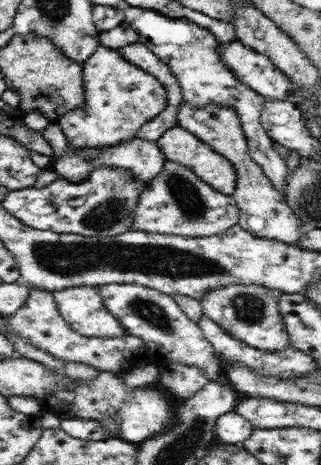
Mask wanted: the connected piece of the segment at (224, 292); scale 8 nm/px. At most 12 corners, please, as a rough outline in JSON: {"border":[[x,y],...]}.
{"border":[[231,282],[197,296],[203,315],[262,350],[289,345],[281,290]]}

